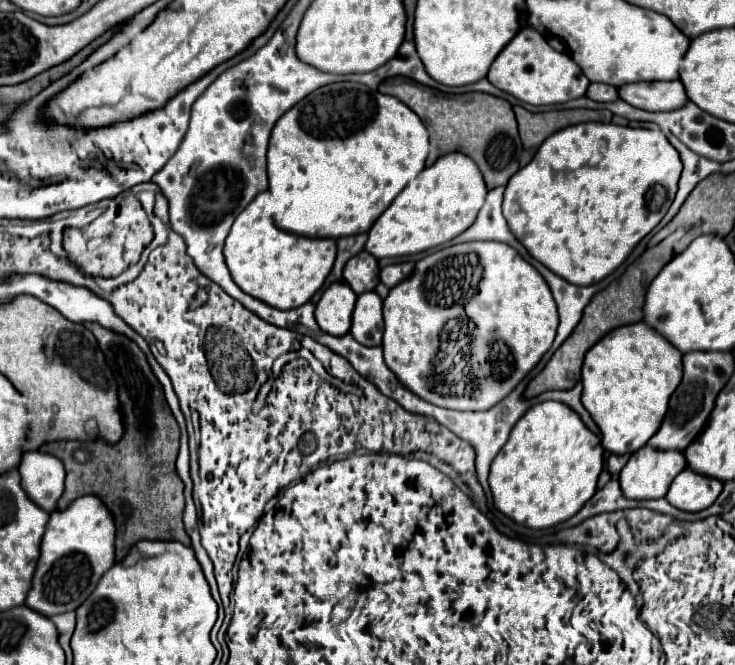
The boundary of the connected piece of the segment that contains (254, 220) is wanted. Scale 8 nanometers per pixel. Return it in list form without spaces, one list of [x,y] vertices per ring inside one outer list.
[[[258,196],[234,220],[226,238],[224,256],[232,280],[246,294],[268,306],[290,310],[306,304],[322,288],[336,258],[336,240],[304,238],[276,228],[272,218],[262,214],[262,196]]]

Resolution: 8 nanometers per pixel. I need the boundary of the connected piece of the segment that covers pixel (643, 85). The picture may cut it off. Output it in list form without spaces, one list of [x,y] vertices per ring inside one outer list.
[[[680,80],[674,82],[640,82],[640,84],[626,84],[618,88],[620,98],[636,108],[660,112],[680,108],[680,104],[688,102],[684,86]]]

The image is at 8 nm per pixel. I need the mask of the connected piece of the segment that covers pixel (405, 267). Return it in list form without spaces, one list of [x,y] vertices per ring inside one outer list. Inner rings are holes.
[[[398,262],[398,264],[390,264],[390,266],[384,266],[380,270],[380,280],[384,286],[388,288],[394,288],[396,284],[400,284],[404,278],[408,278],[414,270],[414,262]]]

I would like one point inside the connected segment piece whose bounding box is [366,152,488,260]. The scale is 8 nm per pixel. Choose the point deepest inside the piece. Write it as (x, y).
(442, 201)

